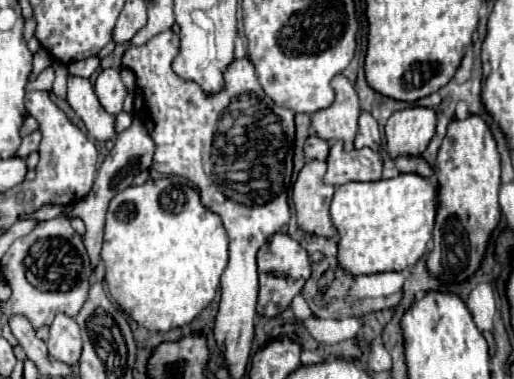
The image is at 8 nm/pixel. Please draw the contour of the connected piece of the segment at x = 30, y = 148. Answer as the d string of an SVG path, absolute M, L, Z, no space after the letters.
M34 131L32 135L26 135L24 139L22 139L22 145L20 145L20 151L16 151L16 157L28 157L30 153L34 153L34 151L38 151L38 145L40 145L40 131Z

